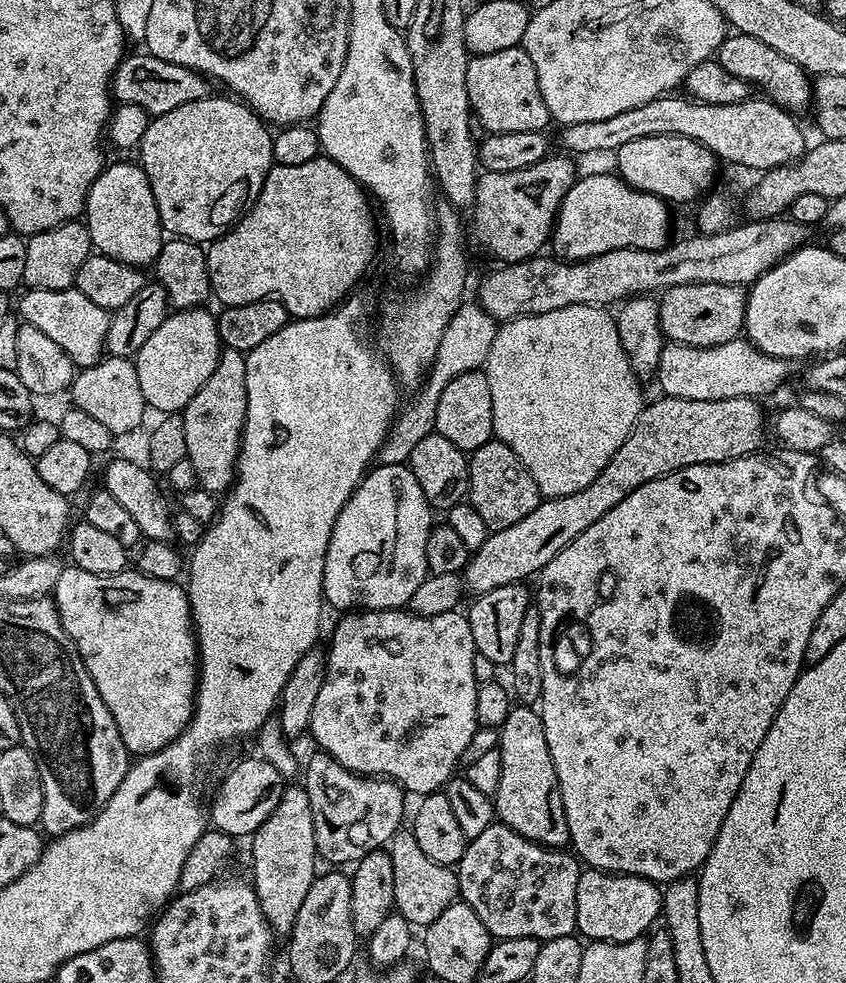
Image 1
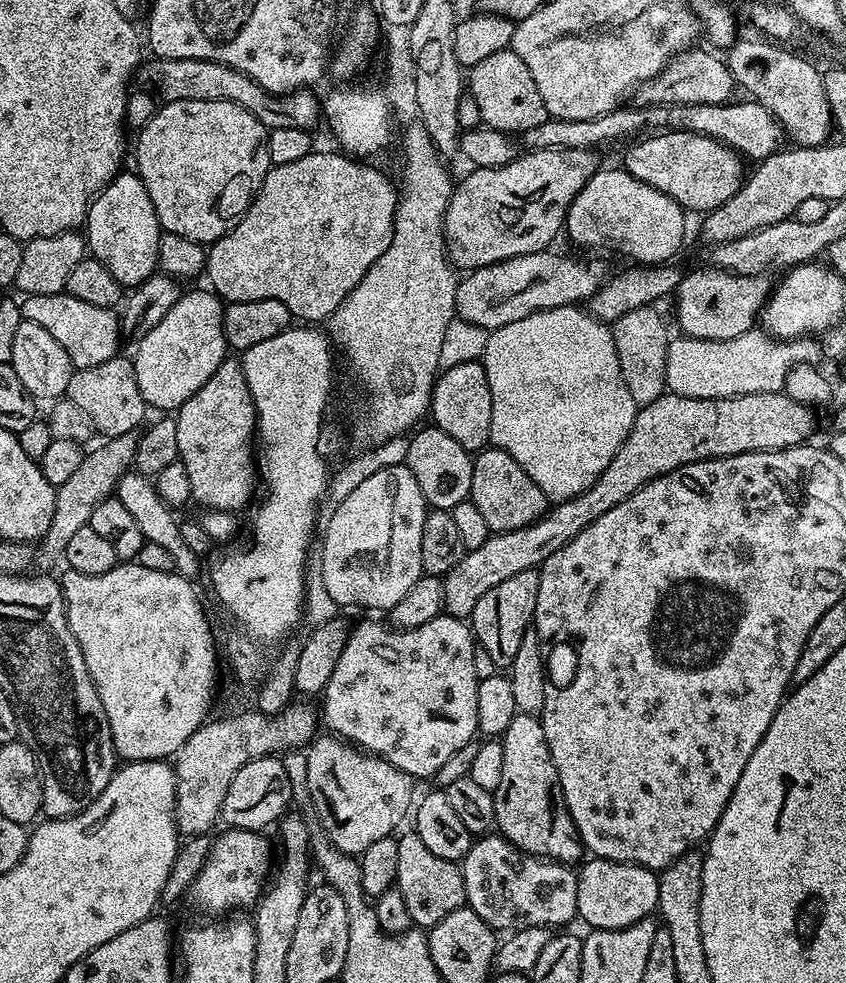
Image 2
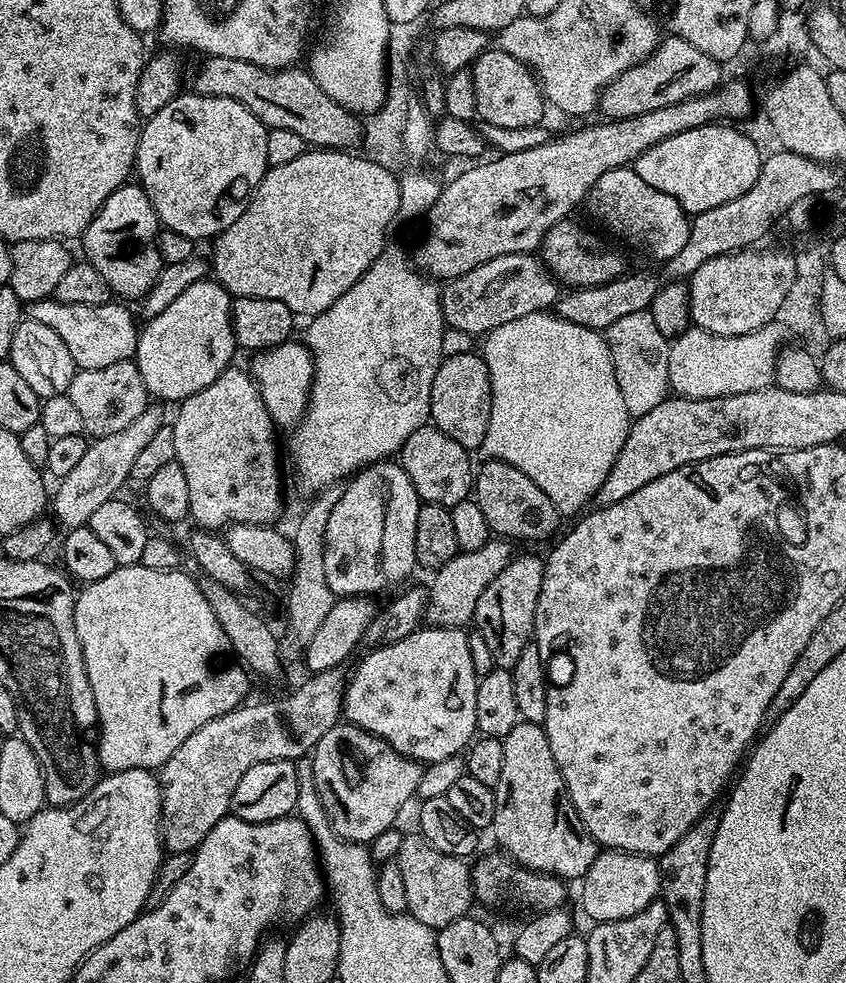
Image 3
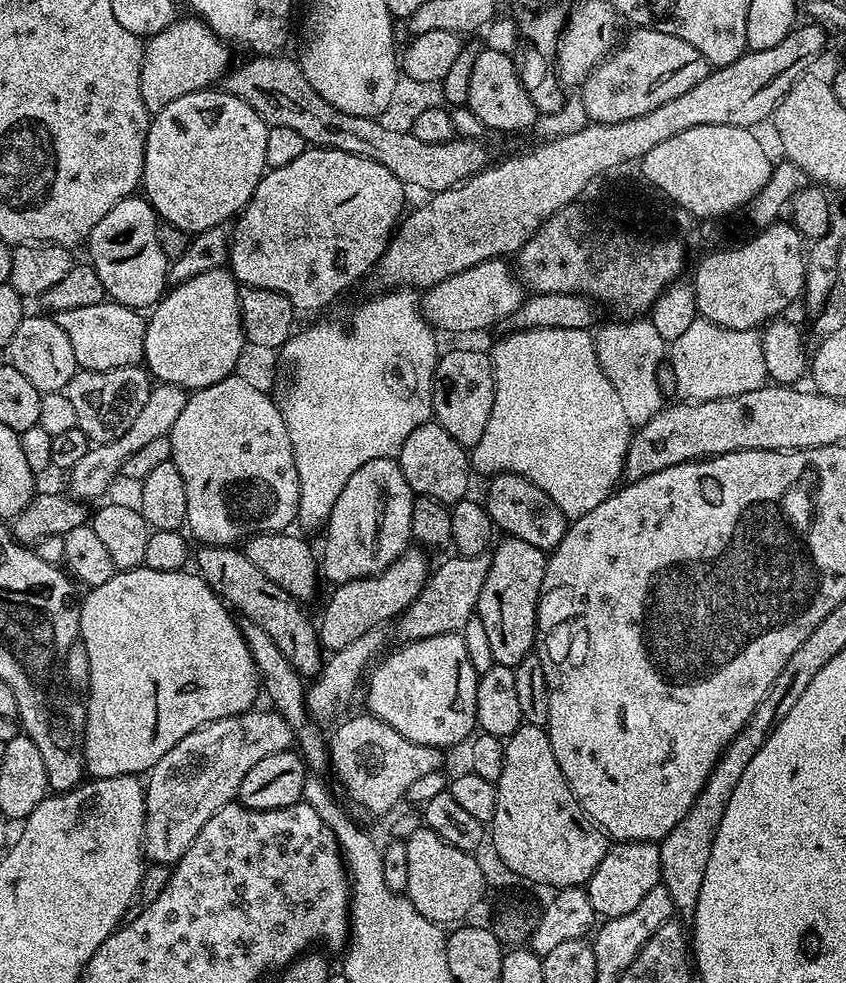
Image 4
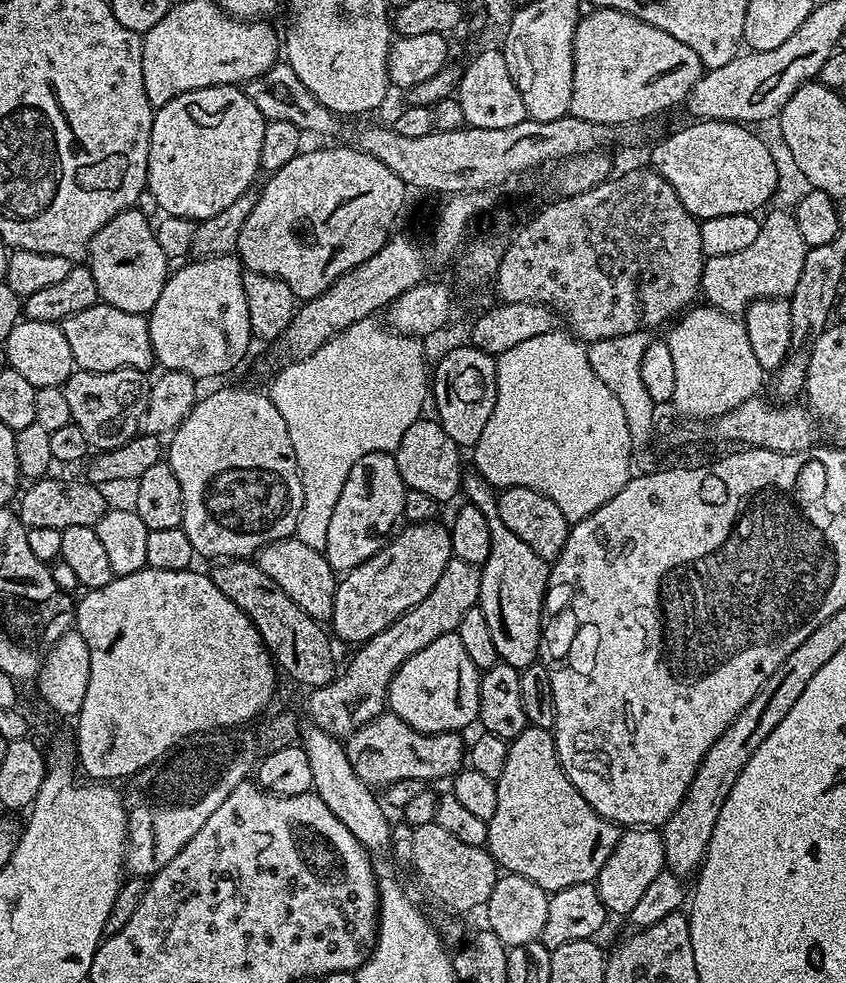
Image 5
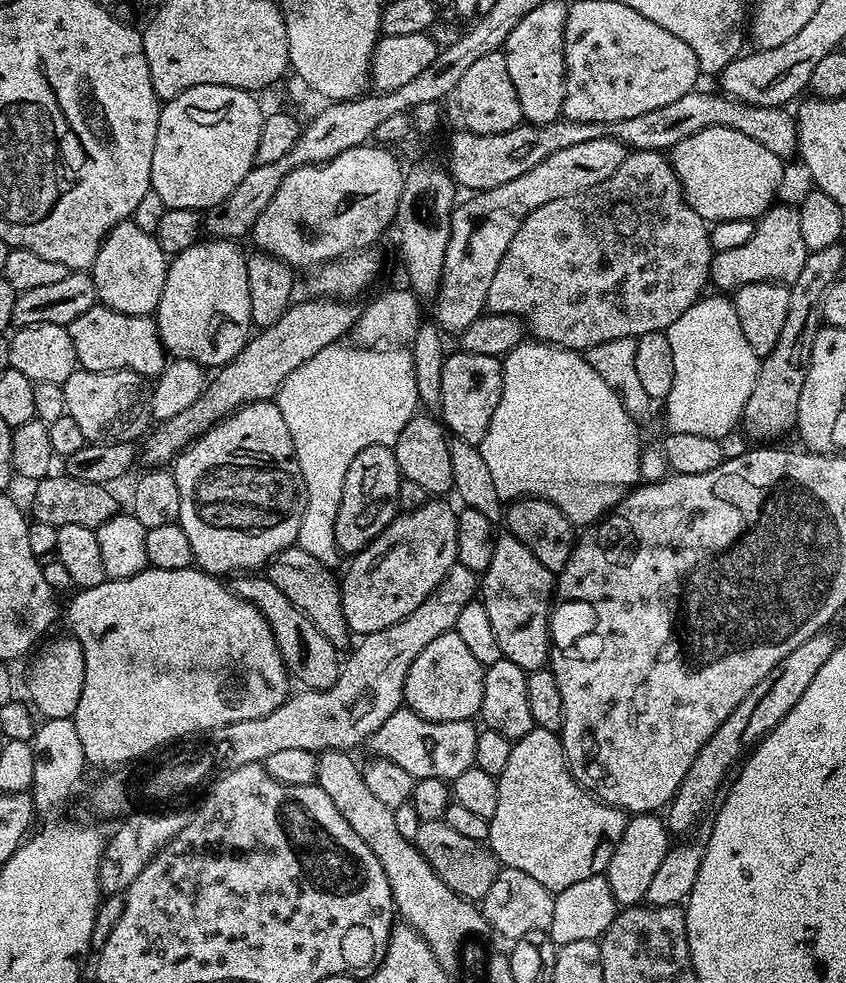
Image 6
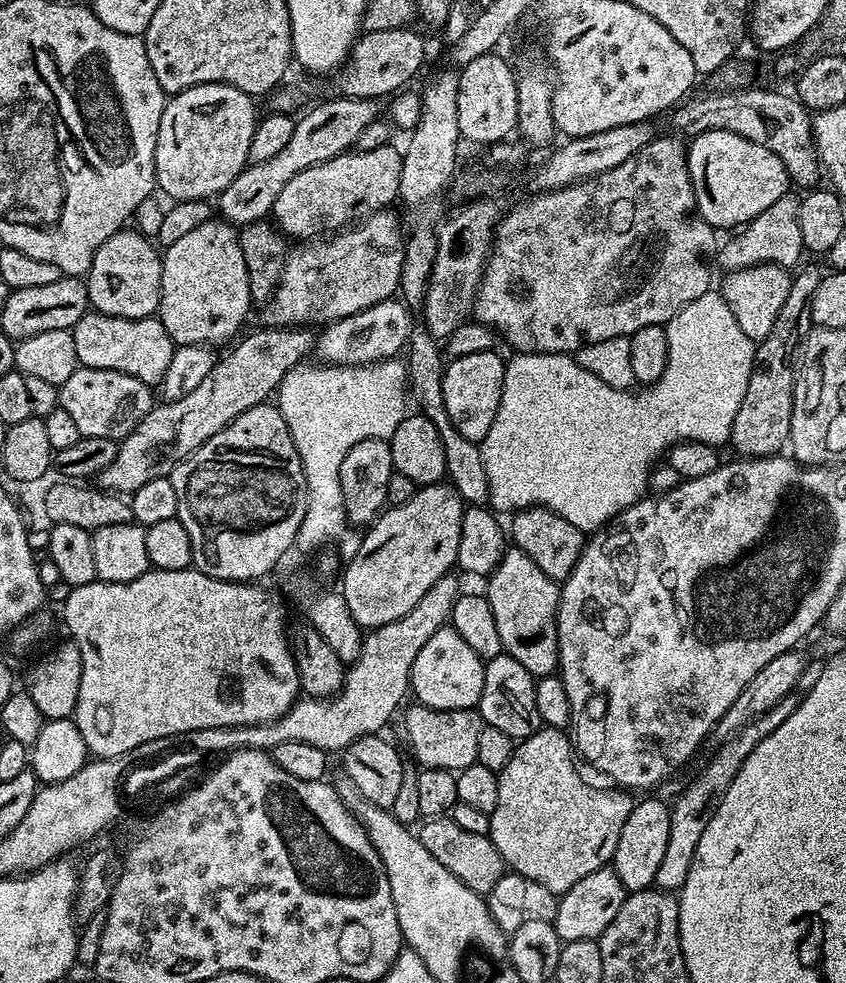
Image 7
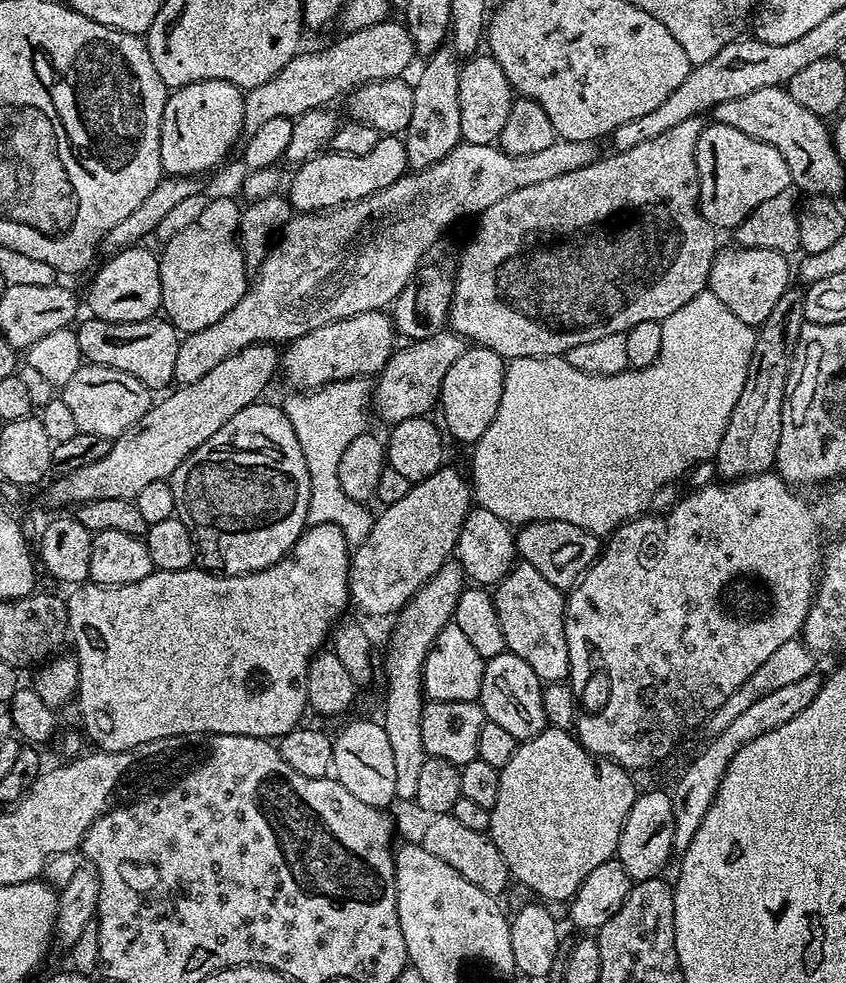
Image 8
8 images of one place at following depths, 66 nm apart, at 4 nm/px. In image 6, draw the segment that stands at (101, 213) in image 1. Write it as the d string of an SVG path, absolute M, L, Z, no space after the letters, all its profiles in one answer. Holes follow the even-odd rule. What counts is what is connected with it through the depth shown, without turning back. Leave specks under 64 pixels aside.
M125 222L108 231L108 236L100 244L98 254L94 258L90 275L96 287L96 299L103 307L113 308L122 314L152 316L162 298L170 260L162 250L162 246L158 246L155 235L149 229L147 232L146 229L132 223L136 222Z

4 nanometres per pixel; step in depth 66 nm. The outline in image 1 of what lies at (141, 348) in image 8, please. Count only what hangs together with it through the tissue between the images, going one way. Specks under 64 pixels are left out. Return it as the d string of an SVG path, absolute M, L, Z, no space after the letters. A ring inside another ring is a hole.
M76 287L66 290L38 290L28 288L25 296L18 300L18 316L23 323L34 326L37 330L42 330L42 334L47 334L58 347L70 358L77 369L94 366L105 355L105 342L110 319L109 309L98 306L95 302L90 302L86 294L82 294Z

